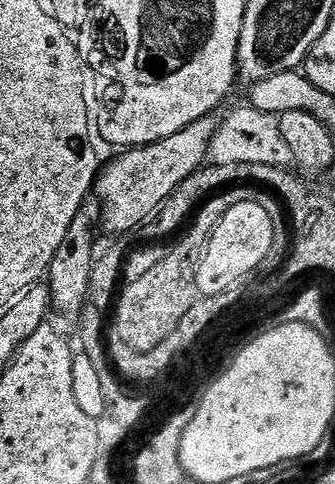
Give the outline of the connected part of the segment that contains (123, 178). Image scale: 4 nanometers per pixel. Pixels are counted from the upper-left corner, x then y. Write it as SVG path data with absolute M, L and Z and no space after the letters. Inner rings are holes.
M205 116L185 126L171 137L145 147L120 152L117 160L102 168L95 184L95 197L100 206L102 228L115 237L134 232L195 171L200 171L210 158L211 144L218 120ZM205 159L205 160L204 160ZM97 195L97 196L96 196Z

